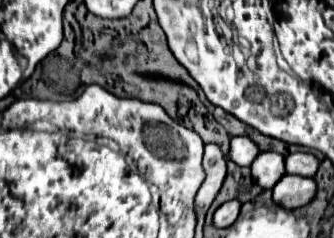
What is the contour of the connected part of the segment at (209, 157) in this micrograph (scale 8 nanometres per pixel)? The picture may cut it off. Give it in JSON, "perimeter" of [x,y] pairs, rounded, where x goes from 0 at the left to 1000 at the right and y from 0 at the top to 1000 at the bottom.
{"perimeter":[[[614,605],[614,647],[608,647],[608,714],[614,714],[614,756],[584,824],[584,899],[590,933],[614,933],[614,899],[650,824],[674,723],[680,723],[680,672],[662,647],[650,605]]]}

